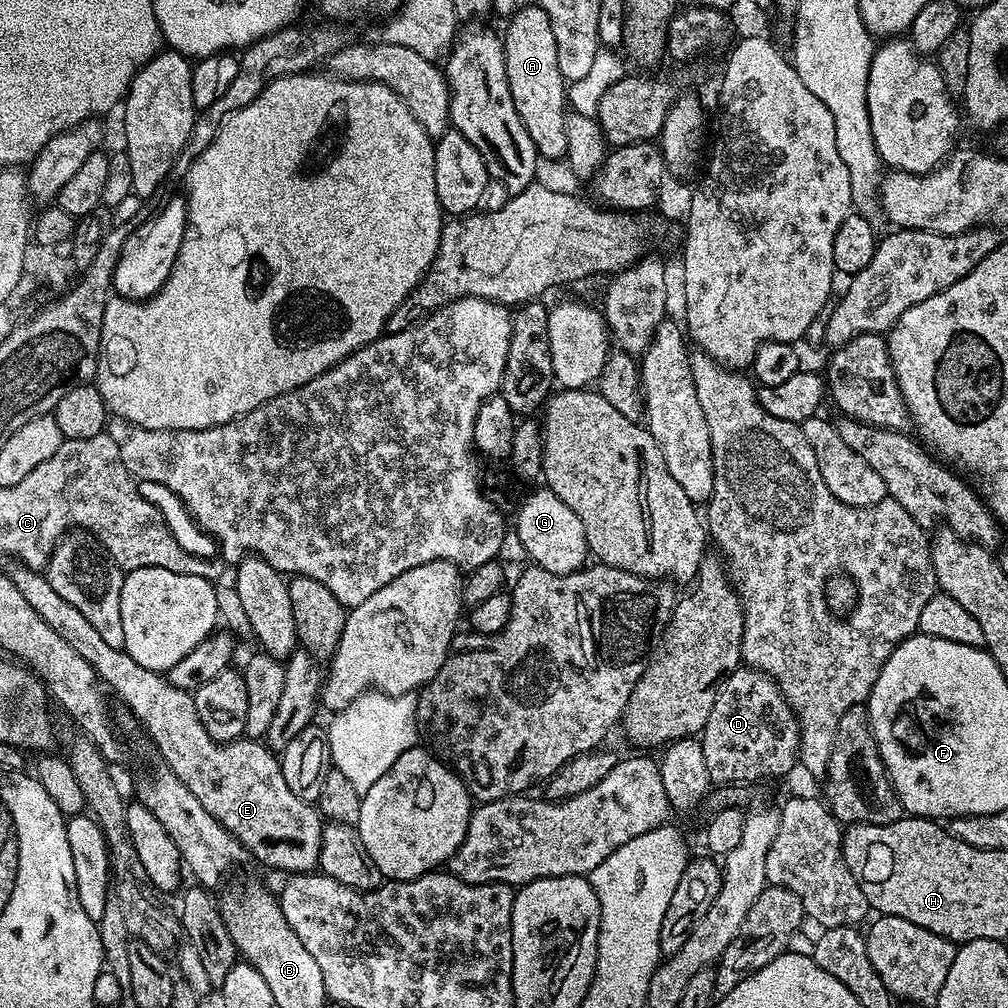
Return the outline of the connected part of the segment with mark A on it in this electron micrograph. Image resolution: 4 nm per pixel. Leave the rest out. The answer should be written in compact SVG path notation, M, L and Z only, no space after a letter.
M535 4L519 8L507 21L508 29L502 32L504 41L504 61L506 62L506 78L510 82L510 98L514 98L514 110L518 110L518 118L522 118L522 126L526 126L526 134L530 134L530 142L534 142L537 157L556 160L567 157L566 142L566 81L558 66L558 46L554 38L552 23L546 13Z

